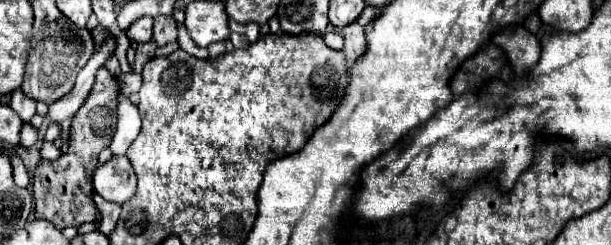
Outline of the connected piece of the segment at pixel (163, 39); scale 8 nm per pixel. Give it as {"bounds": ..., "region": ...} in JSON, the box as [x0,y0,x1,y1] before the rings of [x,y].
{"bounds":[153,17,177,47],"region":[[[173,17],[155,19],[153,39],[155,39],[157,47],[163,47],[167,43],[175,43],[177,41],[177,23],[173,21]]]}

